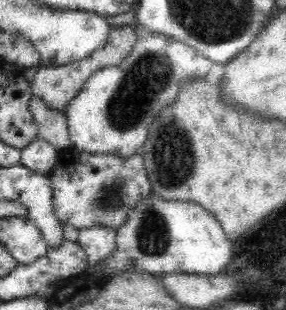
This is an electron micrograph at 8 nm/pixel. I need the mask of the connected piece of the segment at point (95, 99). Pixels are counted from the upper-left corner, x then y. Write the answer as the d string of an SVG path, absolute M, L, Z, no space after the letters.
M140 33L132 50L122 62L115 67L102 68L91 74L76 96L72 98L72 102L66 106L64 114L70 135L69 148L79 153L110 154L120 158L134 156L146 142L155 116L165 106L175 101L181 84L196 77L206 77L212 64L213 62L199 50L175 38L160 33Z

